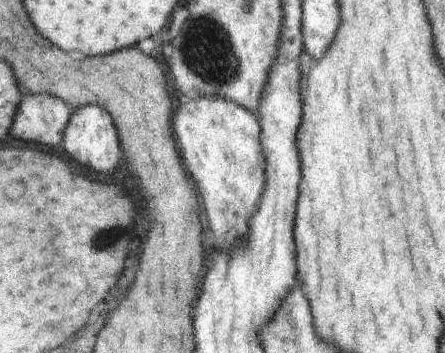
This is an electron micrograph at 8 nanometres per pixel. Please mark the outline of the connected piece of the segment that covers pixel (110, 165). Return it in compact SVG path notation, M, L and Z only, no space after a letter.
M88 105L86 108L73 110L70 122L64 131L62 146L68 152L72 160L78 164L90 168L98 176L112 174L120 164L120 140L116 134L116 128L112 124L112 118L106 110L98 110L98 105Z

